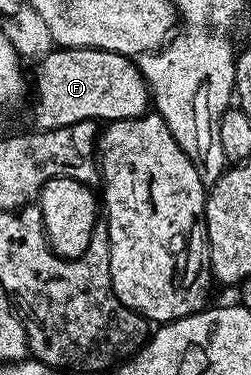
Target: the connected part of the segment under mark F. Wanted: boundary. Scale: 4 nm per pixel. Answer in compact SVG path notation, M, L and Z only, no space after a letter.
M69 46L54 48L39 58L37 65L39 67L35 70L35 82L33 78L33 94L35 90L35 122L39 125L36 127L40 131L60 130L78 122L92 120L99 124L106 124L125 118L139 118L140 115L148 113L147 81L143 79L143 73L138 65L128 55L84 46Z

